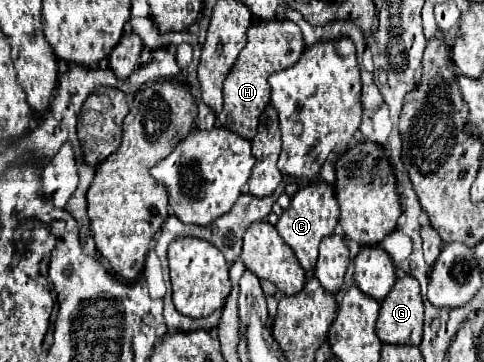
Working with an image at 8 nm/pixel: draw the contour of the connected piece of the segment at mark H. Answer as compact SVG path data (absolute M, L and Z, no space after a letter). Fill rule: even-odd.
M270 19L270 21L254 21L248 29L248 43L238 55L234 67L230 69L226 83L224 83L224 109L218 115L220 125L232 129L234 133L252 139L254 131L258 129L260 115L264 107L270 103L270 85L268 77L282 69L292 67L302 51L304 51L302 31L294 21L288 19Z

